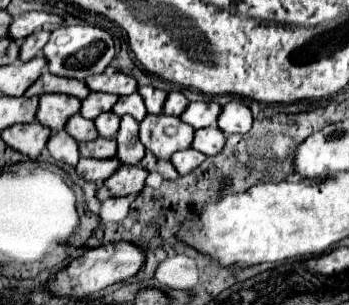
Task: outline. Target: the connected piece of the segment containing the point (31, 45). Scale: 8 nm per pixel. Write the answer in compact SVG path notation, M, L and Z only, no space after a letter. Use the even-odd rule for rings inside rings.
M35 31L35 33L31 33L29 37L25 37L23 41L21 41L21 61L29 61L29 59L33 59L35 55L39 55L39 51L43 49L43 45L49 41L49 31Z

